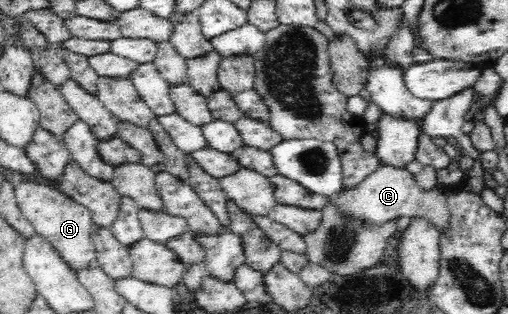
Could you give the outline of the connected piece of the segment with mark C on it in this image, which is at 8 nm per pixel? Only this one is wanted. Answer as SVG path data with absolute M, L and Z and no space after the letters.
M383 163L355 187L344 188L338 194L328 196L328 201L339 208L342 215L363 223L381 225L399 217L425 217L441 232L449 224L449 213L445 202L434 196L434 193L419 189L413 174L406 167L393 167Z

